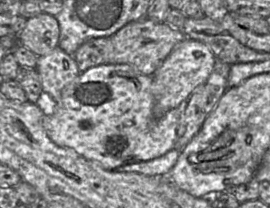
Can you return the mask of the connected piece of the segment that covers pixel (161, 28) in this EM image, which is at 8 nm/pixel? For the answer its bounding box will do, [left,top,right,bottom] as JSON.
[109,18,186,76]

